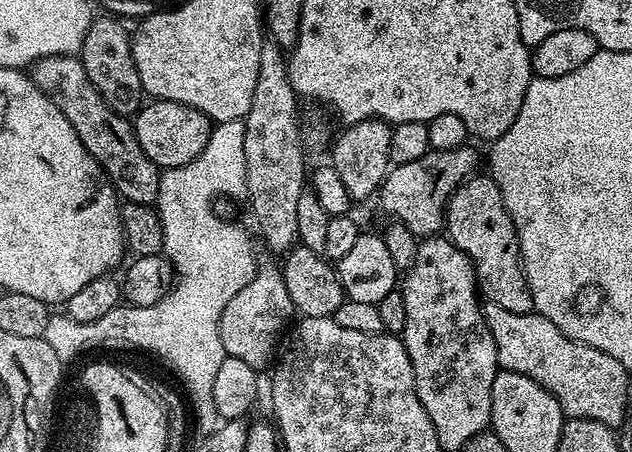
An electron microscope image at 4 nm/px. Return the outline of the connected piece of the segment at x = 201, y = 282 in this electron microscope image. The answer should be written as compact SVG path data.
M244 121L218 122L209 131L207 148L203 148L203 152L199 152L195 160L161 170L155 209L161 217L163 228L163 254L169 259L176 275L168 294L164 294L155 304L146 306L122 304L107 312L107 316L99 316L99 320L94 322L76 322L65 312L50 313L44 336L45 342L51 344L51 349L55 351L55 356L59 356L62 364L69 364L76 354L81 354L84 350L146 350L147 353L154 354L181 381L180 389L188 405L189 402L193 405L197 426L205 436L212 434L219 425L215 412L215 396L211 396L211 391L215 388L215 375L219 373L219 364L223 364L227 357L223 341L220 340L220 316L227 302L241 288L250 284L259 265L259 258L253 255L248 232L239 223L228 222L213 211L213 201L216 198L237 198L246 193L247 160L243 156L244 135Z

